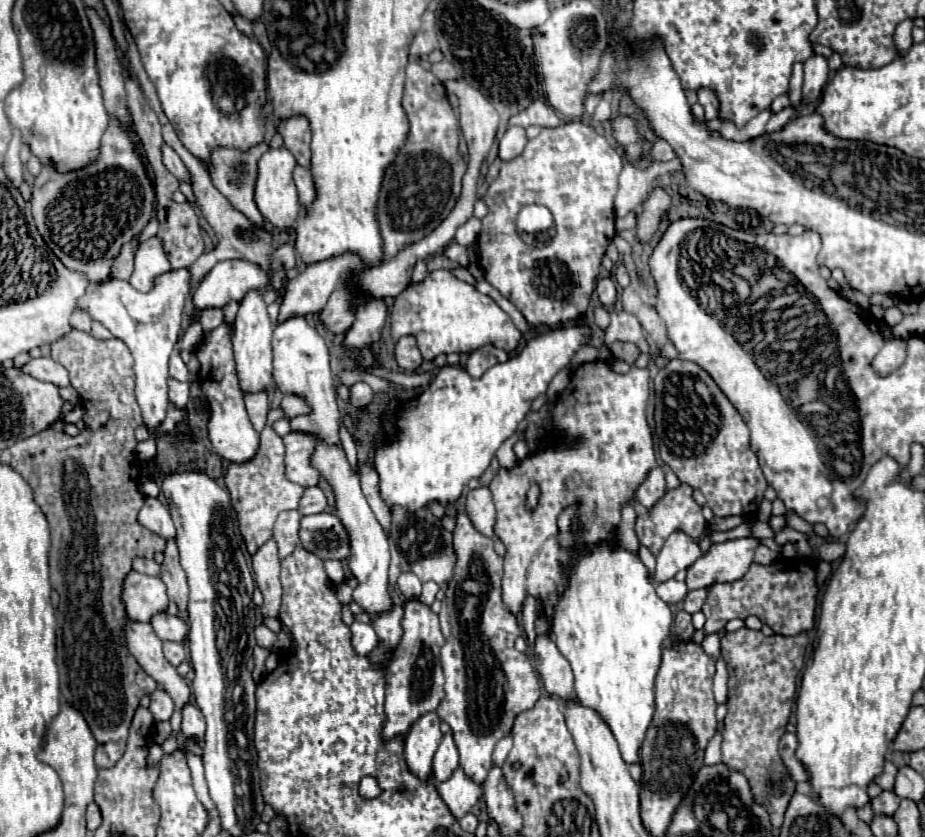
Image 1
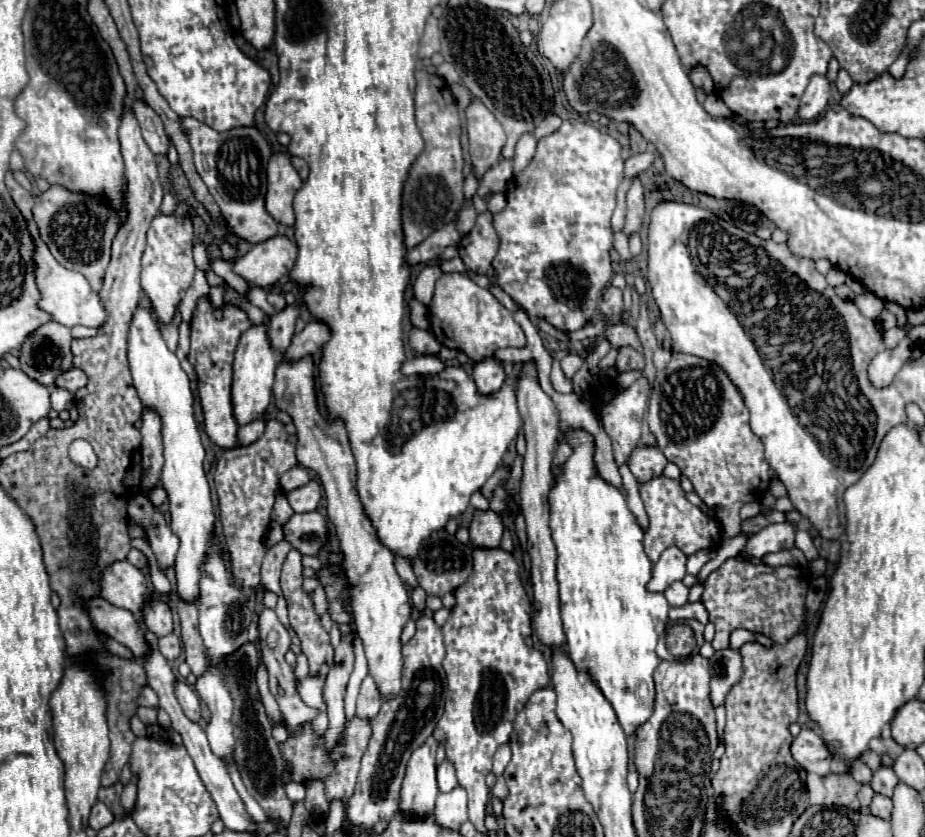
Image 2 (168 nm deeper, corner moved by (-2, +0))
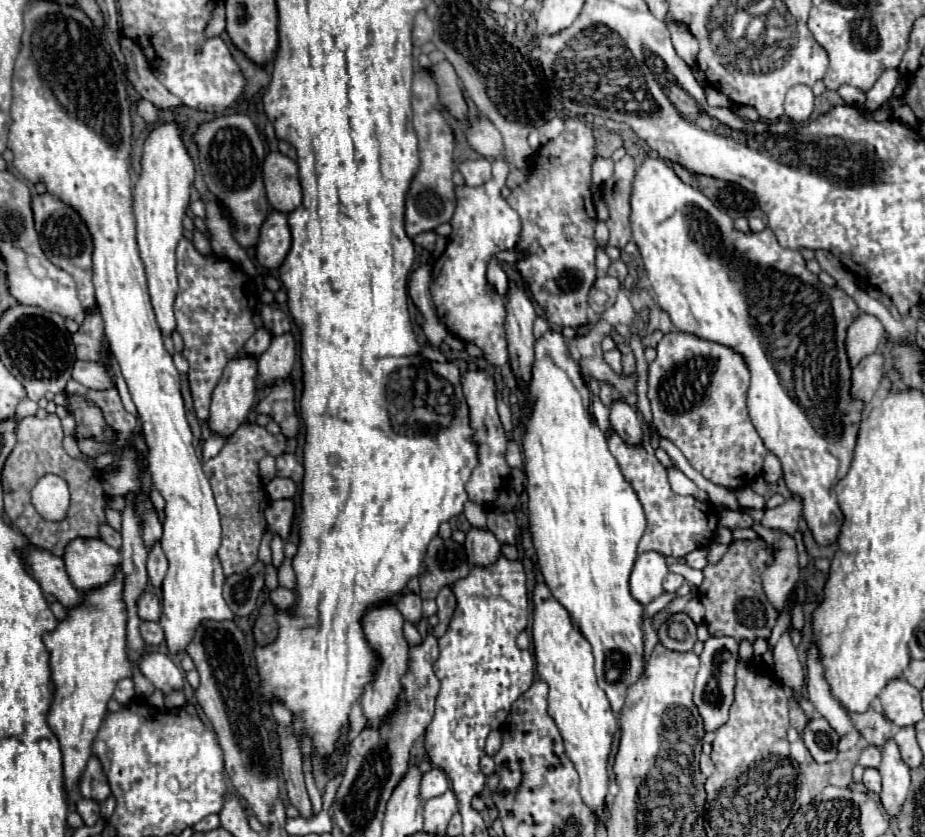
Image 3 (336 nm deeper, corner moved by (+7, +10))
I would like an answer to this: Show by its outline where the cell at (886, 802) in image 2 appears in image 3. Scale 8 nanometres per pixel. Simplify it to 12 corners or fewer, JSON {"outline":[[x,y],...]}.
{"outline":[[867,769],[863,785],[869,793],[881,793],[881,775]]}

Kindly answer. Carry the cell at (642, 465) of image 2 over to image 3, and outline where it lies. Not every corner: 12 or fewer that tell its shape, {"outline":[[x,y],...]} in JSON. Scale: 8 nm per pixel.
{"outline":[[625,401],[611,405],[611,427],[627,445],[643,445],[641,421]]}

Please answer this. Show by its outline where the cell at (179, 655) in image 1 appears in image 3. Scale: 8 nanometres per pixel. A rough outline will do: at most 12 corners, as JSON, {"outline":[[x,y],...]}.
{"outline":[[145,621],[141,635],[149,647],[165,641],[163,627],[157,621]]}

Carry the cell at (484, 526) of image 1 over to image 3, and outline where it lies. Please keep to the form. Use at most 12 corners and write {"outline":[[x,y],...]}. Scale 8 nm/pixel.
{"outline":[[471,527],[465,551],[471,565],[491,565],[501,543],[489,529]]}

